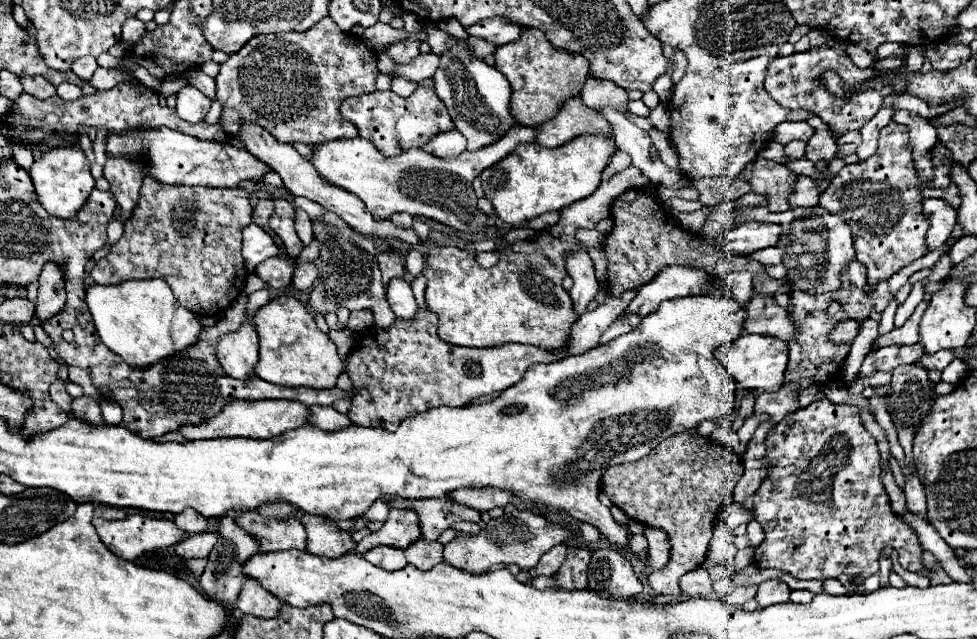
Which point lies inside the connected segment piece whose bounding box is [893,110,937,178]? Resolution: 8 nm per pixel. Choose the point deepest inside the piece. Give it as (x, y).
(923, 136)

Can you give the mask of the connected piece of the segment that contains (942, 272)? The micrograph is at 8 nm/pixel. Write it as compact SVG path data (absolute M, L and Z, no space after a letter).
M945 254L945 256L943 256L931 270L933 270L933 272L931 272L929 280L937 280L937 282L941 282L941 280L949 274L949 270L951 270L951 258Z

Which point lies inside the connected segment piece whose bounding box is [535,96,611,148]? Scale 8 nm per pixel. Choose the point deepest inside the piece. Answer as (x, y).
(573, 119)

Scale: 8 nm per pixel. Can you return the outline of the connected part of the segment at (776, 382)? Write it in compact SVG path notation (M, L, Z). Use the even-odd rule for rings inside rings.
M743 334L733 344L717 348L715 356L733 374L737 384L743 386L745 390L777 392L783 384L783 376L785 376L785 370L787 370L789 348L787 348L787 342L783 342L779 338L759 336L759 334Z

